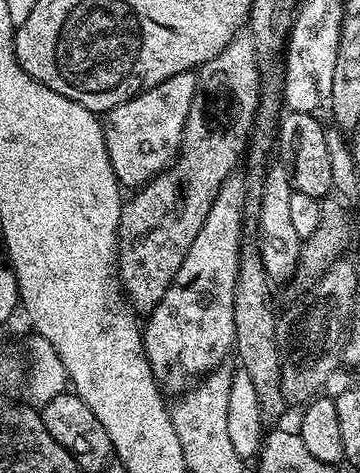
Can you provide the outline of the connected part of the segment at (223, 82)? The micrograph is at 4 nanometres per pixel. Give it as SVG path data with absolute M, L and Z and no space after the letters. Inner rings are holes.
M240 31L218 56L200 66L199 92L192 100L176 160L123 202L118 272L128 300L141 314L151 313L166 295L178 267L182 267L182 259L186 259L186 251L190 251L190 243L194 243L206 215L210 215L210 207L214 207L219 188L231 173L237 172L236 164L245 156L260 107L260 64L251 32ZM220 93L228 98L220 97Z

